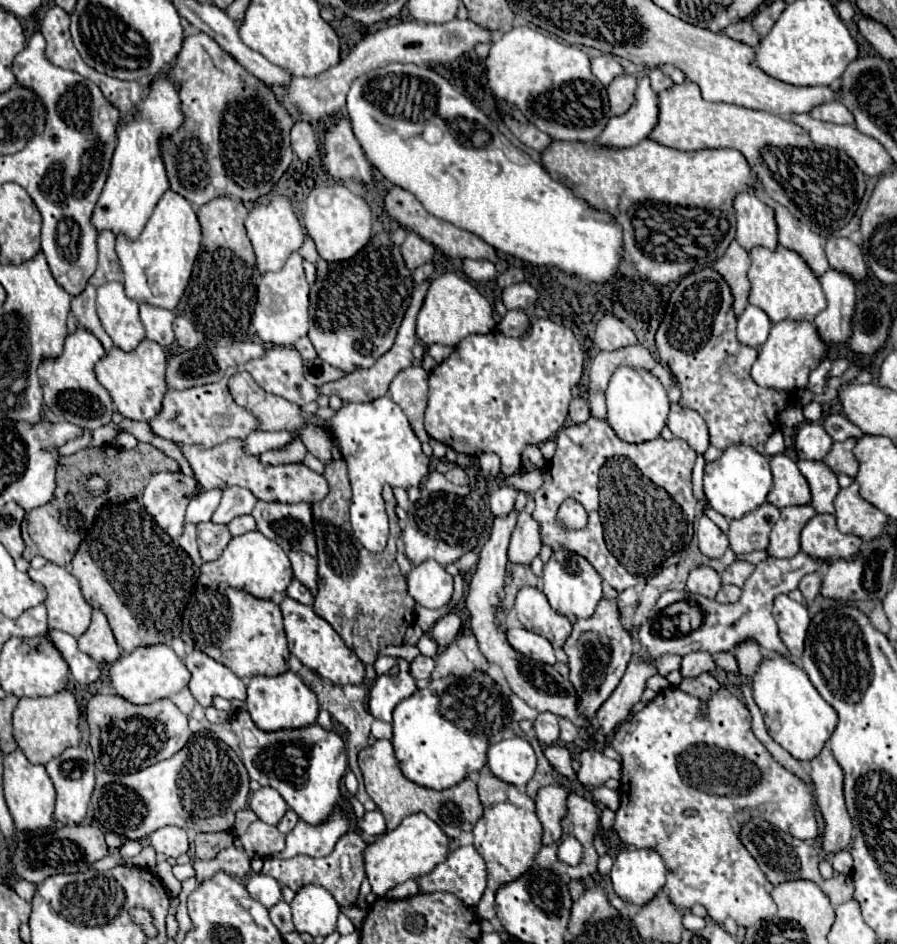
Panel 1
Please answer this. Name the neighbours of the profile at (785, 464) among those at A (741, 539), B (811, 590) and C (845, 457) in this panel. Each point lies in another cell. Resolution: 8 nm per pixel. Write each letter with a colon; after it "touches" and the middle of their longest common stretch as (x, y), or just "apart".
A: touches (773, 504)
B: apart
C: apart

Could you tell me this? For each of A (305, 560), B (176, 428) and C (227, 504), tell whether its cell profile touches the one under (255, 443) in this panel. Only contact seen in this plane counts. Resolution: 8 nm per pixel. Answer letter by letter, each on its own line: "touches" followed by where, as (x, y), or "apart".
A: apart
B: touches (252, 433)
C: apart

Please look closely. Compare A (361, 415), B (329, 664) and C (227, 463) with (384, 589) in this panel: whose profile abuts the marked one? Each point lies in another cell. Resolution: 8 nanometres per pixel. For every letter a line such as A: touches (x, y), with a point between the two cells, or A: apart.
A: touches (350, 515)
B: touches (338, 634)
C: touches (326, 493)

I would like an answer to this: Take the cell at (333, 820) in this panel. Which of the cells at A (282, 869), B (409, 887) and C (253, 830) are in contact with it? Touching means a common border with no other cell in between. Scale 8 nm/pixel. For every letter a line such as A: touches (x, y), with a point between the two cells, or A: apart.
A: touches (312, 855)
B: apart
C: touches (284, 846)

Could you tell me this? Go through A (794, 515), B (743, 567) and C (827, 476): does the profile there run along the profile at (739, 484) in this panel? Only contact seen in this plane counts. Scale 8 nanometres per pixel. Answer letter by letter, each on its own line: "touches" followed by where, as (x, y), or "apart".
A: apart
B: apart
C: apart

